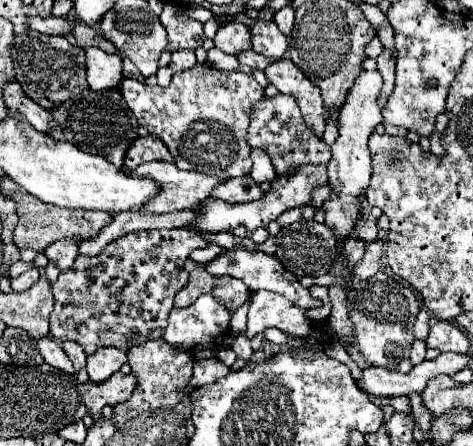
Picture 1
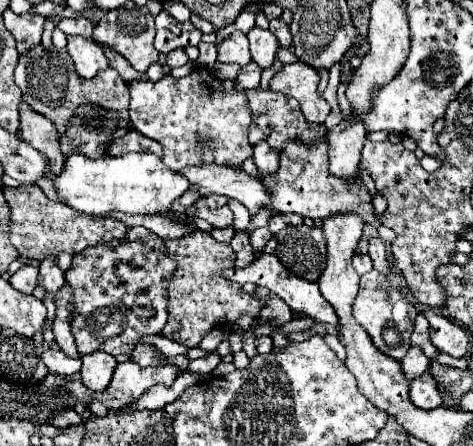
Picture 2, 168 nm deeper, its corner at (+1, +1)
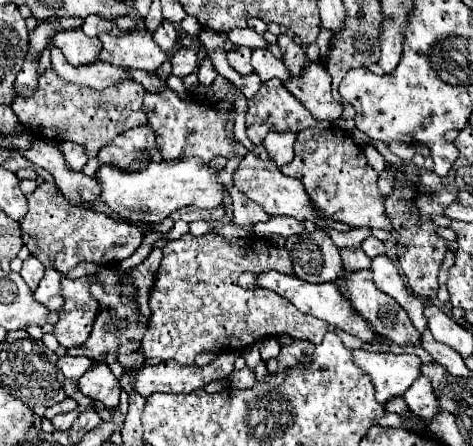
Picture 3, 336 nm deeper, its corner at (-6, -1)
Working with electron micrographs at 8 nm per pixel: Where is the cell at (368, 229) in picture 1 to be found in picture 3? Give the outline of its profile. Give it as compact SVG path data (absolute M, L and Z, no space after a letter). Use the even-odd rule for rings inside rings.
M377 256L371 262L371 274L373 274L373 282L379 290L383 290L385 294L393 296L403 310L407 312L407 316L411 318L415 330L419 334L423 334L423 330L427 328L427 318L423 316L423 300L417 300L405 286L403 276L397 272L397 268L393 266L393 262L387 256Z

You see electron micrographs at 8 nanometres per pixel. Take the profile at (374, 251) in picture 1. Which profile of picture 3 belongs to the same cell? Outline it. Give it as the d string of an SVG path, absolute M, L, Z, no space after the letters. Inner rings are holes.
M341 248L341 258L343 258L343 268L347 272L365 270L371 266L371 258L361 248Z

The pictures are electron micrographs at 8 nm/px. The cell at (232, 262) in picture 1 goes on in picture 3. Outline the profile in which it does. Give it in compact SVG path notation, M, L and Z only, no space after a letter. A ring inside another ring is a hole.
M263 272L261 276L255 278L255 284L257 286L263 286L263 288L271 288L275 290L277 294L281 294L283 298L287 298L297 310L301 310L303 314L309 314L309 316L315 316L315 318L321 318L329 324L333 324L335 328L351 334L351 336L357 336L361 338L363 342L371 342L377 334L375 330L369 328L367 320L363 320L355 306L341 294L339 290L339 284L337 282L327 282L327 284L309 284L309 282L303 282L301 278L297 276L287 276L287 274L281 274L281 272Z

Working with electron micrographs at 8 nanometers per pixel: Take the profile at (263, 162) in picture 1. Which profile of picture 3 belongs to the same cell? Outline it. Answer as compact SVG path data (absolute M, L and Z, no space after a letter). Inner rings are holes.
M269 132L263 140L267 146L267 152L271 152L271 158L277 166L285 166L293 158L293 142L297 134L295 132Z

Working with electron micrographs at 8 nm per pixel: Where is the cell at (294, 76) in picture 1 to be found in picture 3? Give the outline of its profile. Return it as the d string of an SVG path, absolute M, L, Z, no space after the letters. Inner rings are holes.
M311 62L303 78L289 78L285 88L313 114L315 120L337 120L343 114L343 104L331 96L331 76L325 66Z

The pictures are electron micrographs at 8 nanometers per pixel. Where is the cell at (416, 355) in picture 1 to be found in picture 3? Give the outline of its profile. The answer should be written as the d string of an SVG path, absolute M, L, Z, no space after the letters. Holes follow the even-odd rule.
M353 350L353 360L361 366L375 384L379 404L401 396L419 378L419 358L413 354L381 354Z

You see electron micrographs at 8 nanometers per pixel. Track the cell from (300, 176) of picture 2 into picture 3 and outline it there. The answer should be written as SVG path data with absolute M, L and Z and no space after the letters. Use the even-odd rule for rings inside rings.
M307 128L297 134L295 158L281 168L285 176L299 178L313 200L313 204L331 220L345 222L353 228L369 226L381 230L393 230L391 220L385 214L385 196L377 186L377 172L367 164L363 148L339 128Z

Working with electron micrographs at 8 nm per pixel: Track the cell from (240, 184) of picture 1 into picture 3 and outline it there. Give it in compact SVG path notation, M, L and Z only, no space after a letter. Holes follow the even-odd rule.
M185 206L175 210L175 214L171 214L171 220L183 220L183 222L193 222L193 220L221 220L225 214L223 210L195 210L193 206Z

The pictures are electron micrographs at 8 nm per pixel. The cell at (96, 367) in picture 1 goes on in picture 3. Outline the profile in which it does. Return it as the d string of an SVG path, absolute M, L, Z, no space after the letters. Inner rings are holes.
M95 362L95 366L79 378L79 390L87 398L103 402L109 410L119 404L119 384L103 362Z

